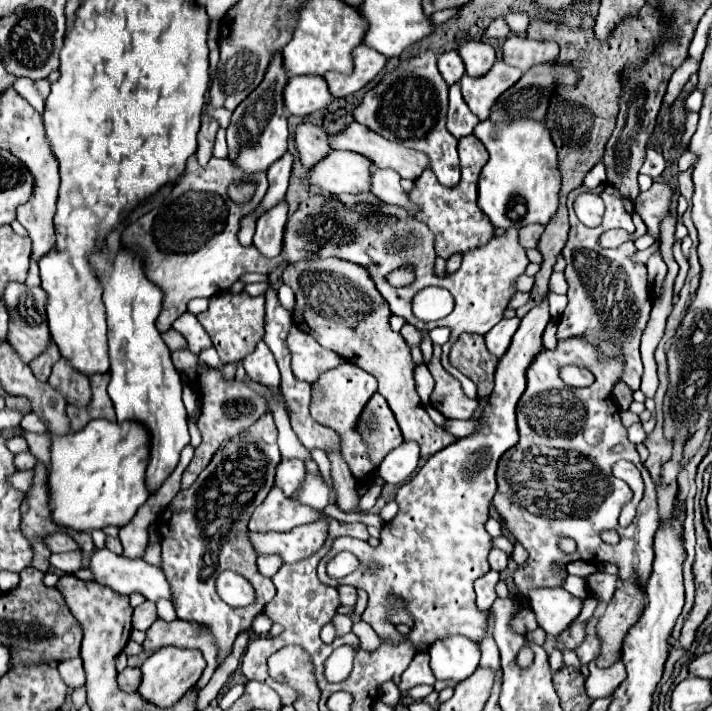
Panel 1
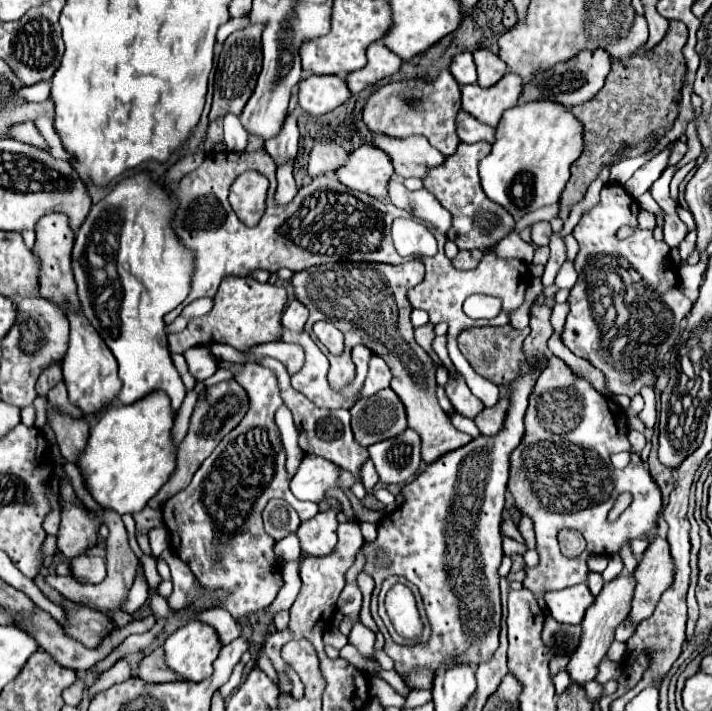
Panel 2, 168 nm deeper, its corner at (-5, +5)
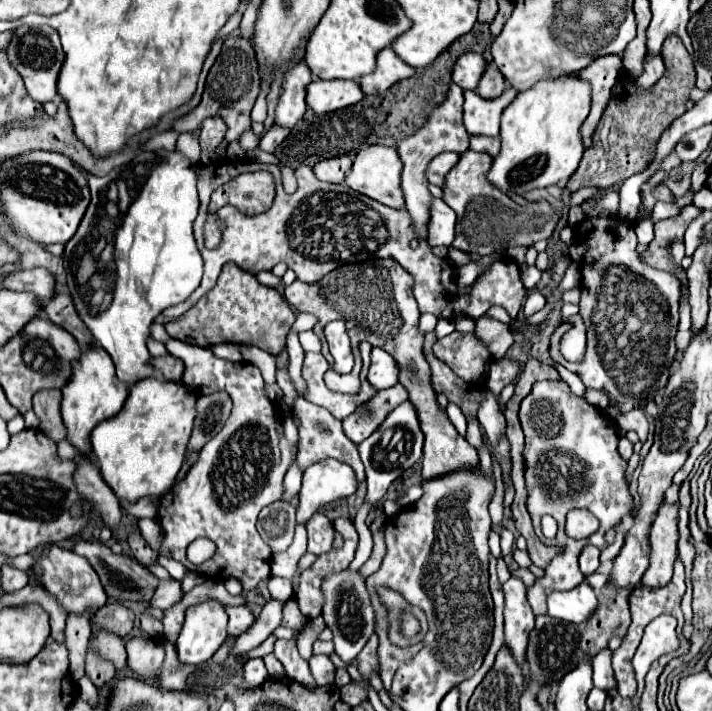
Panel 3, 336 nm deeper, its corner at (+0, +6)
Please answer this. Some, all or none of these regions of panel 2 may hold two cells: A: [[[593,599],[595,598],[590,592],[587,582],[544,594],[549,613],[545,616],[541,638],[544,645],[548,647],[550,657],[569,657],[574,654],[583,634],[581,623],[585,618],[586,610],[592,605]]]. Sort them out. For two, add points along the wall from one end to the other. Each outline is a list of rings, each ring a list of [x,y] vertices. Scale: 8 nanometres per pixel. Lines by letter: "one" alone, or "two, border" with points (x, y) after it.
A: two, border (546, 614), (551, 615), (559, 622), (580, 625)

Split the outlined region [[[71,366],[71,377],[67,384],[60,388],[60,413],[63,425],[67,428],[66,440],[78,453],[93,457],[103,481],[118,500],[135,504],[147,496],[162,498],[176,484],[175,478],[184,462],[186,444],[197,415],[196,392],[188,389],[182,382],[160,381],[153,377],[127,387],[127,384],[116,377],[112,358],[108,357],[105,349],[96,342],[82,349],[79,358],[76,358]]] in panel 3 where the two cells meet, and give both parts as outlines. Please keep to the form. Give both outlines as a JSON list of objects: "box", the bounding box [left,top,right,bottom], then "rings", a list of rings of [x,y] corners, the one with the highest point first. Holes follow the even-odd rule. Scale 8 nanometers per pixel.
[{"box":[60,342,130,456],"rings":[[[96,342],[82,349],[79,358],[76,358],[71,366],[71,377],[67,384],[60,388],[62,393],[60,413],[63,425],[67,428],[66,440],[76,448],[78,453],[91,456],[92,430],[99,422],[108,420],[119,413],[130,393],[130,387],[119,381],[112,358],[108,357],[105,349]]]},{"box":[90,377,197,504],"rings":[[[148,377],[130,386],[130,393],[118,414],[95,426],[90,434],[91,457],[118,500],[135,504],[141,498],[162,498],[171,491],[193,431],[197,397],[196,392],[182,382]]]}]

